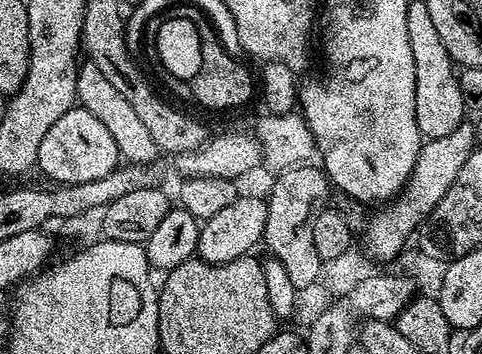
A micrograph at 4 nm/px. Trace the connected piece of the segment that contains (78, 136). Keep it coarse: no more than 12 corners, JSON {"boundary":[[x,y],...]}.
{"boundary":[[75,107],[48,127],[47,182],[104,179],[120,156],[111,132]]}

